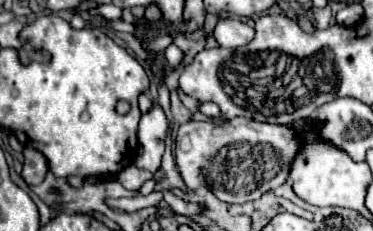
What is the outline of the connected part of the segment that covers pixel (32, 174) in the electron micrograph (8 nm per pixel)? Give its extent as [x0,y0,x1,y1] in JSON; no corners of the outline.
[22,148,46,186]

